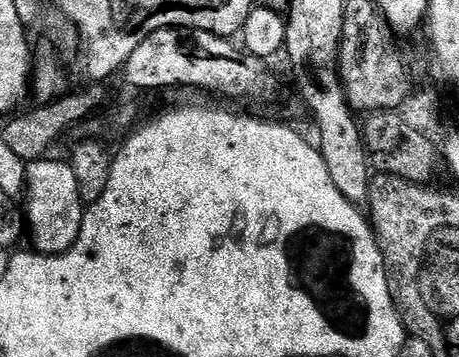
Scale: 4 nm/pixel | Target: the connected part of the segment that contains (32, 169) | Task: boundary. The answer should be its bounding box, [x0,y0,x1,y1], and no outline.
[23,161,86,254]

